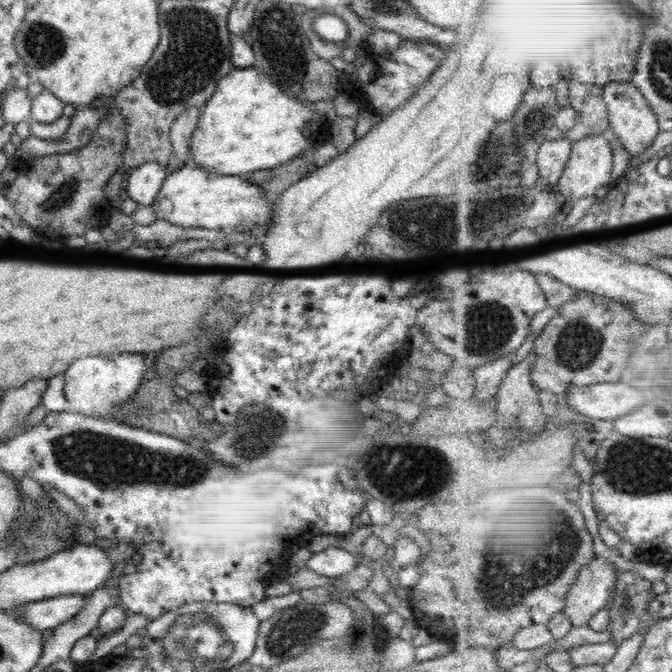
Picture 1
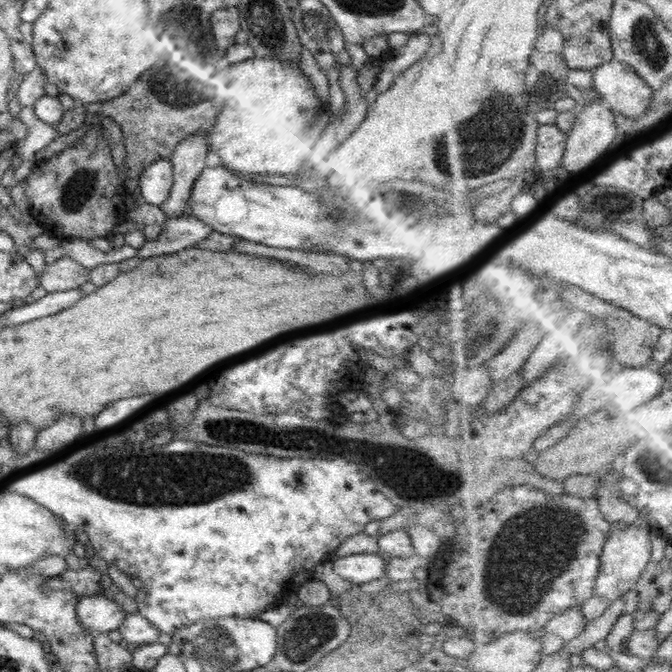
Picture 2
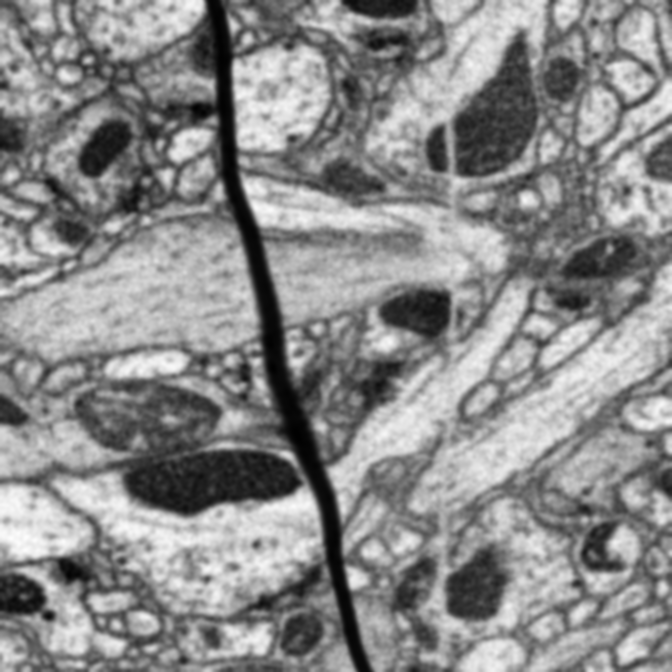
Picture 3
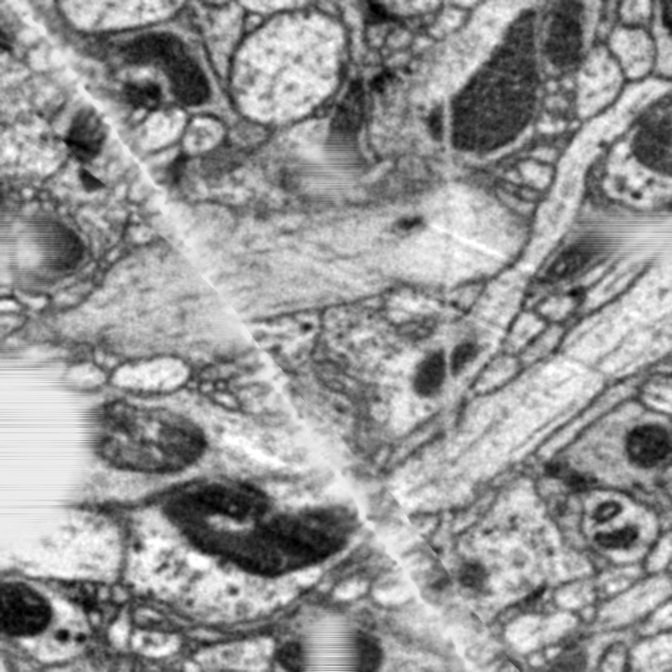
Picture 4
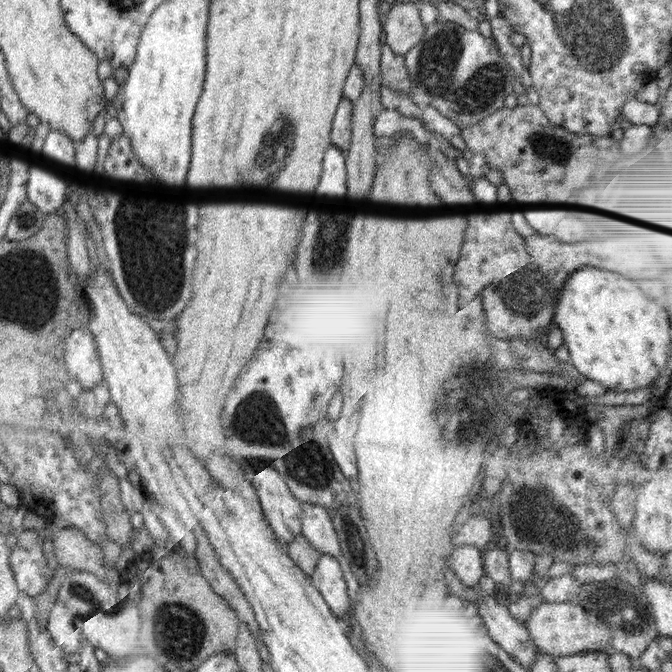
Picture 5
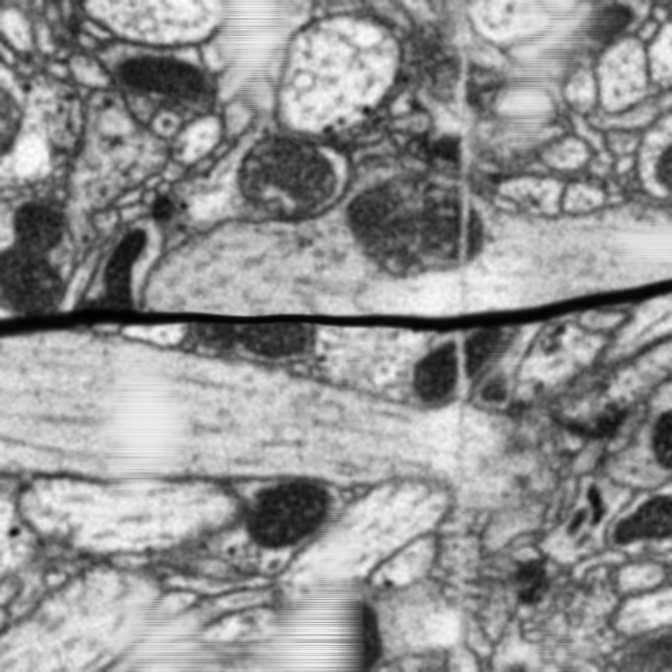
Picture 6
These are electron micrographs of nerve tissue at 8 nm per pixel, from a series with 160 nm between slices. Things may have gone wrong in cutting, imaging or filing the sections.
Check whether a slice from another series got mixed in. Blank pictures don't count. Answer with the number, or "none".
none

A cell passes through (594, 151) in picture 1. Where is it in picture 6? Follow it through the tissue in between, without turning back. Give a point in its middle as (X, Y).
(623, 71)

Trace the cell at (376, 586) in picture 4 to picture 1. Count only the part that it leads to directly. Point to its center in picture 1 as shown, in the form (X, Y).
(331, 562)

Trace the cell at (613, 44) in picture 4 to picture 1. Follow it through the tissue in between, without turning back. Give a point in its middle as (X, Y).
(635, 124)

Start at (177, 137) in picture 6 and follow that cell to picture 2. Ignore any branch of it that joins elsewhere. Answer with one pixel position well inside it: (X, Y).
(155, 183)

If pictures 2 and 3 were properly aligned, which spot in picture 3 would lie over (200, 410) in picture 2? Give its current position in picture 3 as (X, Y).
(227, 410)

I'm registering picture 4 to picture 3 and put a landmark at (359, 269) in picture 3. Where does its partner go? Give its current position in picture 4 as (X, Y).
(357, 250)

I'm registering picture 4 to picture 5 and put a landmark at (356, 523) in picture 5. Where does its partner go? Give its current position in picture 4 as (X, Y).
(526, 284)

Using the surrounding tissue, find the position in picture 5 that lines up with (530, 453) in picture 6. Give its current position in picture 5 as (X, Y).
(168, 511)

